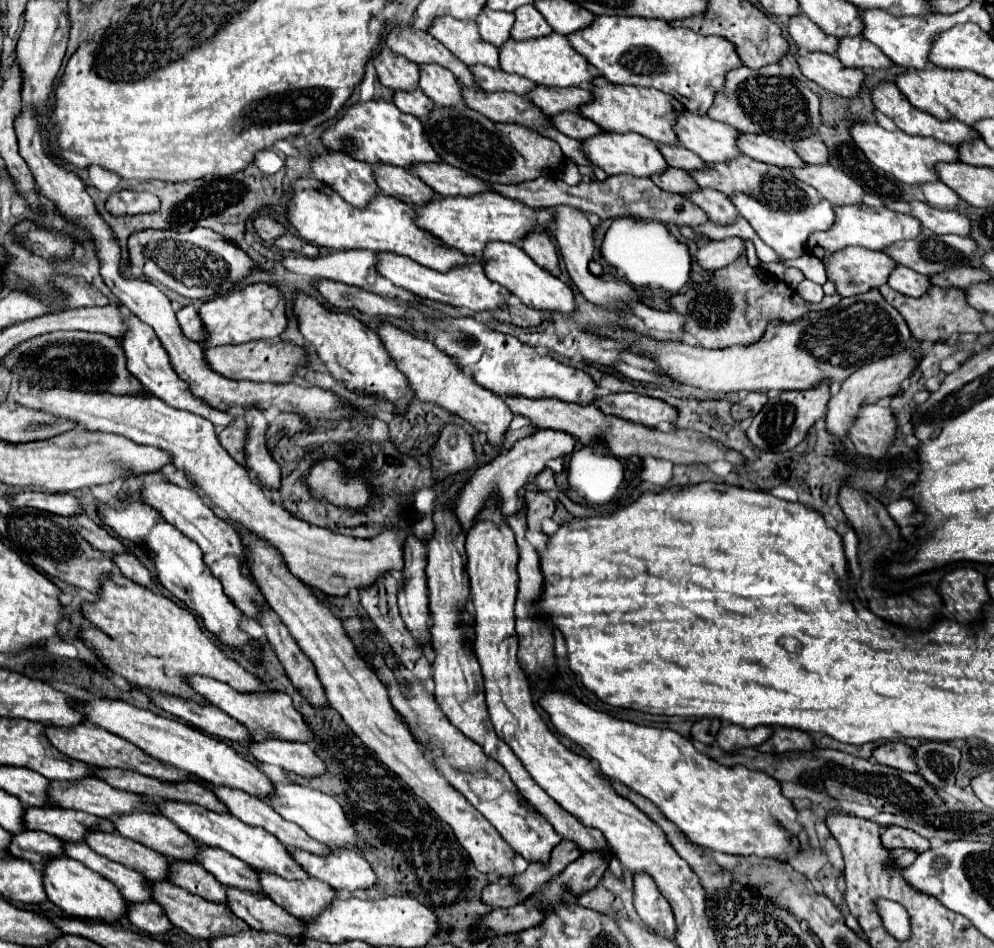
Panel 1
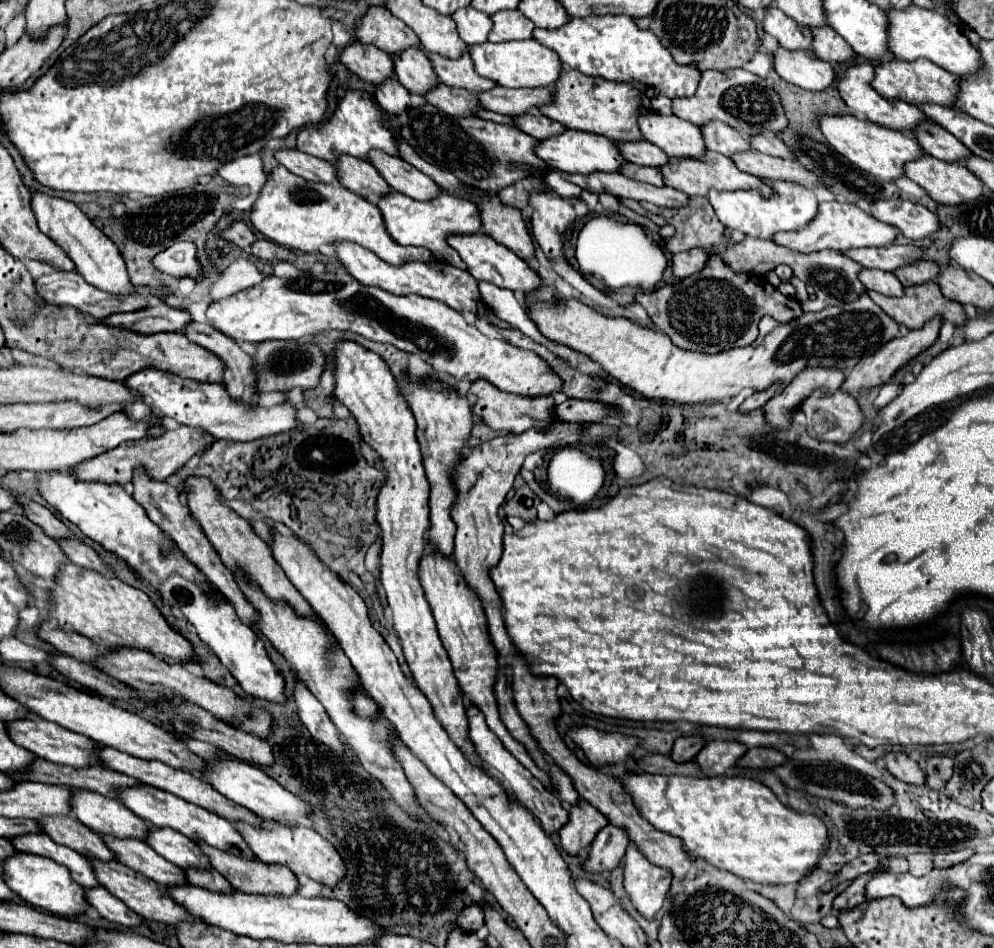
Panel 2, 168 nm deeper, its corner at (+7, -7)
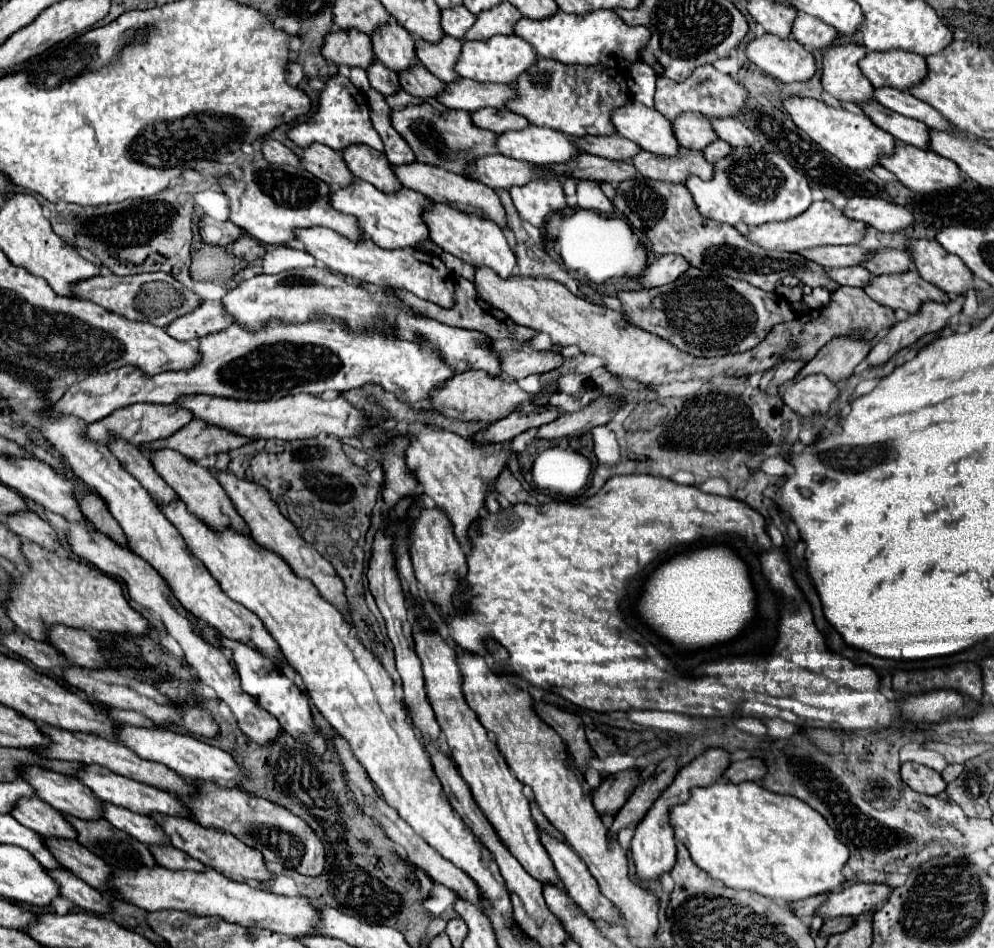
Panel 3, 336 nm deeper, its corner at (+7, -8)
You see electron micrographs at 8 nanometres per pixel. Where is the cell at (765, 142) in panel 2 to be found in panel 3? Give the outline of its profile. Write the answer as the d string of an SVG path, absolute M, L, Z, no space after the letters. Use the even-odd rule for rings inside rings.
M711 117L711 123L719 135L719 139L727 141L733 147L753 147L757 143L757 137L749 127L745 127L740 120L735 118Z

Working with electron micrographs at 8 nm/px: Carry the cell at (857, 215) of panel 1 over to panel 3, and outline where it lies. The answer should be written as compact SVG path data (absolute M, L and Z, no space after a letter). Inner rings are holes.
M827 201L813 203L803 215L797 215L783 223L765 223L761 227L753 227L747 235L753 243L761 245L763 249L777 249L777 251L803 251L819 245L857 245L863 241L867 225L849 219L841 209L833 207Z

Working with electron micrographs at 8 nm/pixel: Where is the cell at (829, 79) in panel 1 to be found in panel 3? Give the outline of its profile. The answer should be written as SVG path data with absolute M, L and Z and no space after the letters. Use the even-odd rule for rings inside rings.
M763 35L747 45L747 57L771 77L783 83L809 81L817 73L817 63L811 51L801 47L793 37L779 39Z

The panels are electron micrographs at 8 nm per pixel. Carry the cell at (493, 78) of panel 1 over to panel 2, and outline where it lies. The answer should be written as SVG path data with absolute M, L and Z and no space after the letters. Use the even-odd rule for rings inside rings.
M463 52L457 60L451 58L443 58L441 54L429 54L429 60L433 64L433 70L437 72L439 80L447 86L455 86L455 88L465 88L473 94L483 92L493 88L495 84L489 82L487 78L481 78L475 70L473 70L473 62L471 56L467 52Z

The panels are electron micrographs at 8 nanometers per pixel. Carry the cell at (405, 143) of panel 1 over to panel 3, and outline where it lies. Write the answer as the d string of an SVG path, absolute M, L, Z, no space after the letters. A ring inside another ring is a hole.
M335 75L325 83L325 89L321 91L321 99L319 99L319 111L305 123L297 123L291 131L289 131L289 139L305 149L311 143L323 143L327 147L333 147L337 151L343 151L349 145L357 145L357 143L365 143L377 151L383 151L383 141L379 139L377 131L371 127L371 121L367 117L369 109L365 105L365 101L361 99L361 91L343 75Z

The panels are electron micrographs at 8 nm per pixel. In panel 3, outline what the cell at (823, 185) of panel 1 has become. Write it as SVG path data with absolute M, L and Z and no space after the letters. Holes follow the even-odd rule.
M713 141L705 151L703 151L703 155L705 155L705 159L707 161L717 161L717 159L725 159L727 155L731 155L731 151L733 151L733 147L729 145L729 143L725 143L725 141Z

